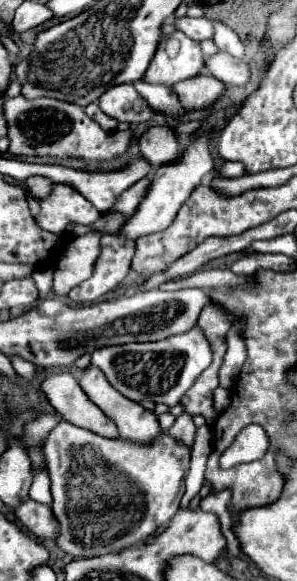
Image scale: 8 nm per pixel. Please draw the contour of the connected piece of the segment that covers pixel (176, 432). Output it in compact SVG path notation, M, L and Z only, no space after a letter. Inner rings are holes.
M183 412L175 424L169 428L169 436L181 440L181 444L187 444L187 448L193 446L193 434L197 432L197 426L193 424L193 416L189 416L187 412Z

